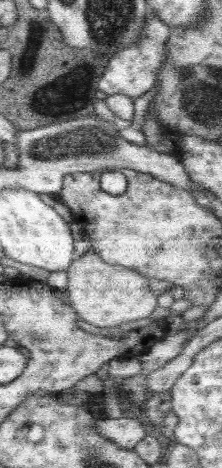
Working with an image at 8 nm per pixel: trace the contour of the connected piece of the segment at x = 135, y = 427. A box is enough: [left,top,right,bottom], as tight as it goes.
[94,417,149,449]

